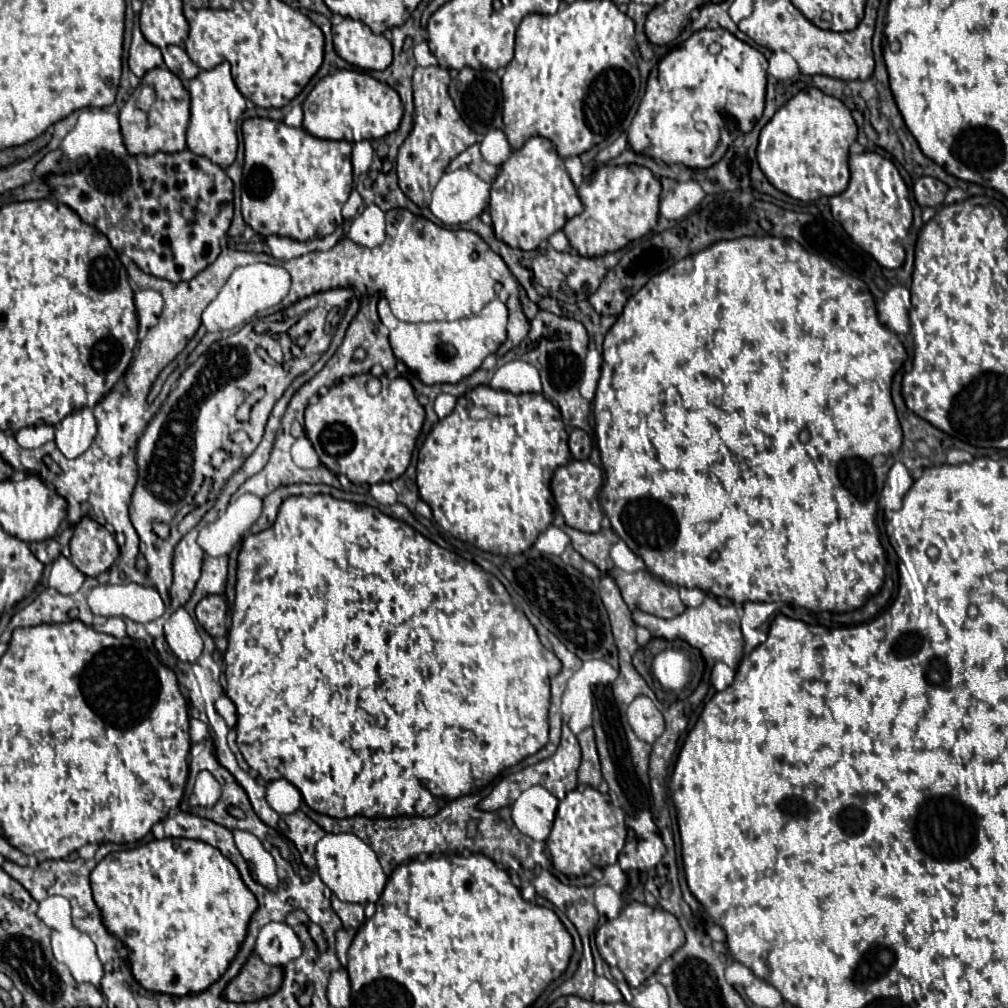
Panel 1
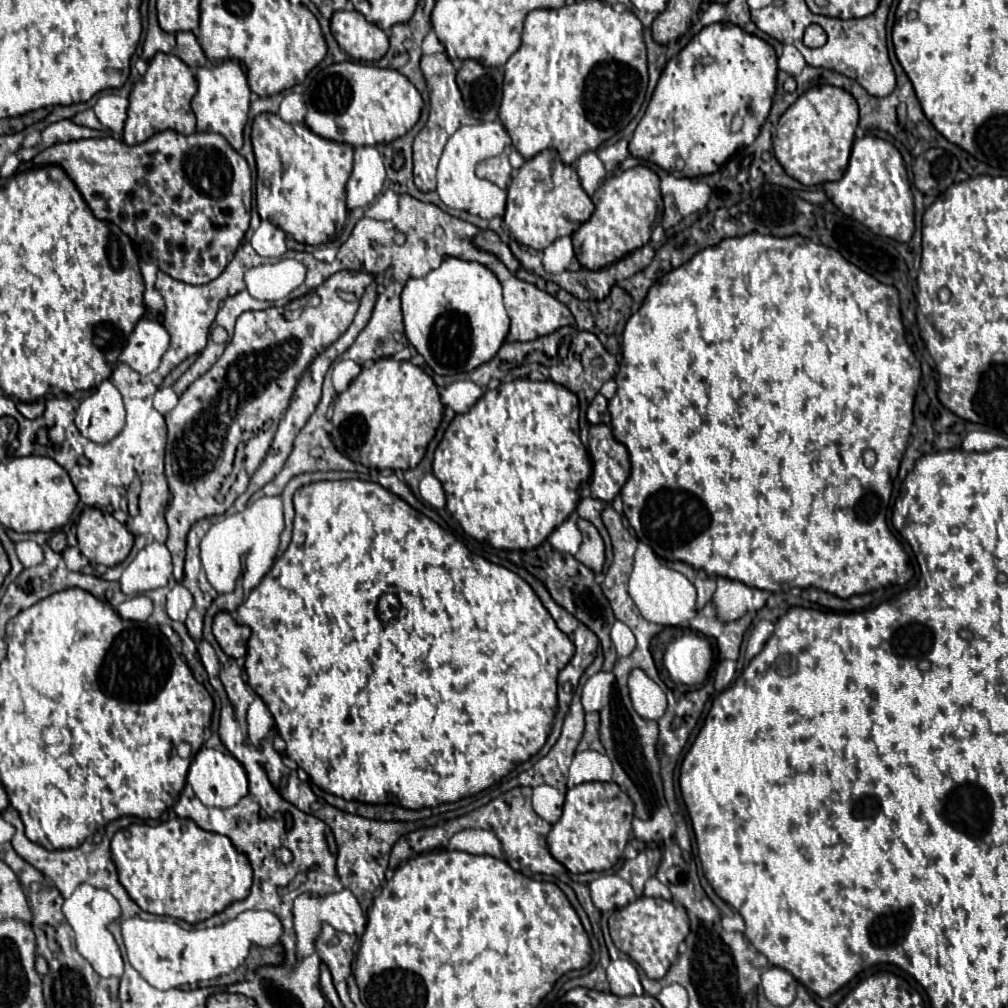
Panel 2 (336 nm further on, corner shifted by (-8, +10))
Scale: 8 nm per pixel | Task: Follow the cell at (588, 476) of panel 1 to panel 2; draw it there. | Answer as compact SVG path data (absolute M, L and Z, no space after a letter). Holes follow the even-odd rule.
M604 424L590 426L588 450L594 464L590 484L592 498L612 502L620 494L620 488L624 486L626 478L630 476L628 450L614 440L612 430Z

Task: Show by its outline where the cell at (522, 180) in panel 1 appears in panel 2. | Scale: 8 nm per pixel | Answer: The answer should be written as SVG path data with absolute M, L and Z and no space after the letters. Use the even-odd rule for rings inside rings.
M548 148L526 160L514 174L508 186L504 224L520 244L534 250L544 250L556 238L570 236L574 230L578 230L592 216L592 212L594 204L582 190L576 170L566 166L554 148Z

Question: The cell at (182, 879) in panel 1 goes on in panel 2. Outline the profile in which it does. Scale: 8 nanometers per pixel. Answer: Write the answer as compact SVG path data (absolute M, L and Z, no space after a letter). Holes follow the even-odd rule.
M184 818L156 826L130 824L114 834L110 852L120 884L144 912L172 916L188 924L204 922L226 910L226 906L246 898L252 886L248 858L226 836L206 832Z

